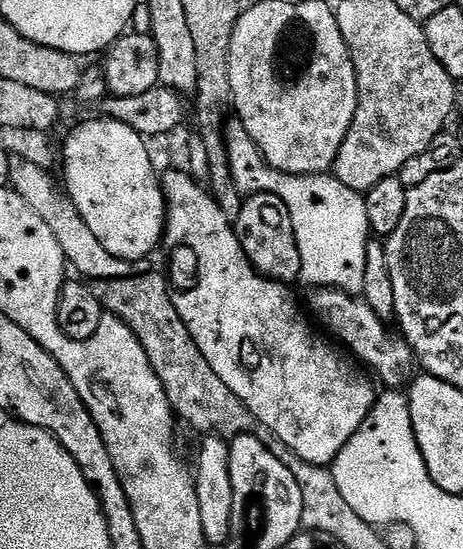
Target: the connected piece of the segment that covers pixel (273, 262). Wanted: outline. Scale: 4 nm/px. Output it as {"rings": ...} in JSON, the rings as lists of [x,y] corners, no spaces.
{"rings":[[[258,190],[244,200],[239,209],[239,217],[235,220],[235,230],[239,237],[239,245],[243,245],[243,253],[253,263],[260,275],[274,279],[276,283],[296,284],[301,278],[301,263],[297,248],[295,229],[292,227],[291,214],[287,205],[277,195],[269,191]]]}

